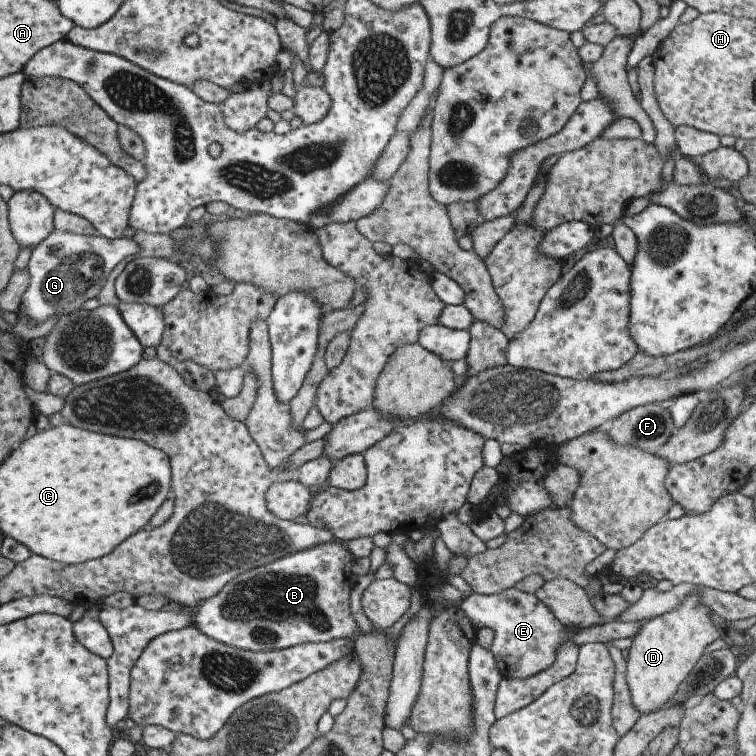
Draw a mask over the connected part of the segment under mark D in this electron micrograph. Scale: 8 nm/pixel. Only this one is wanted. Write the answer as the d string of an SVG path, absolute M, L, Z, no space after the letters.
M700 592L687 593L674 608L643 621L632 638L625 661L625 679L631 702L640 715L665 708L677 688L701 658L703 650L722 633L709 617L710 608L700 601Z

